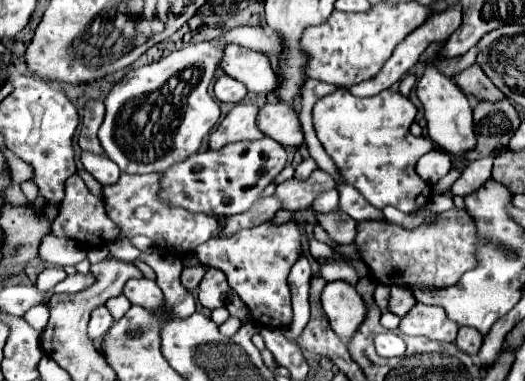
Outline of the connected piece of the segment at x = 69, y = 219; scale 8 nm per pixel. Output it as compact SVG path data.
M79 173L71 175L65 181L65 197L61 201L59 215L51 223L51 233L57 237L71 237L71 239L79 241L83 247L97 247L97 245L111 241L115 237L113 231L115 231L115 223L107 217L103 201L99 197L95 197L93 193L89 193L89 189L85 187Z

